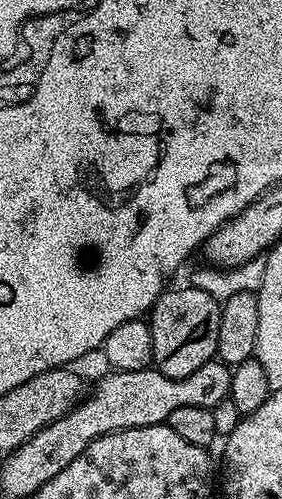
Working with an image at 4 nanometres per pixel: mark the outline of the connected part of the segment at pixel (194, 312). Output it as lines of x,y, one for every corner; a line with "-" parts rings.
185,284
179,290
163,290
148,312
152,332
153,369
169,378
183,378
192,376
196,368
215,361
221,310
218,300
191,284

